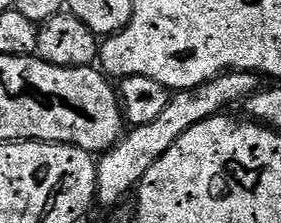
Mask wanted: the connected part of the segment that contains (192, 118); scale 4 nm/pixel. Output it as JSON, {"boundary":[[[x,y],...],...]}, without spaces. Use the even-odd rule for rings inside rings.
{"boundary":[[[228,70],[196,88],[171,93],[168,108],[164,108],[164,112],[160,112],[152,124],[140,124],[127,129],[116,145],[97,159],[97,205],[114,206],[121,198],[126,198],[129,194],[131,197],[148,168],[156,164],[156,160],[160,160],[160,156],[164,156],[164,152],[168,152],[168,148],[172,148],[172,144],[176,144],[176,140],[180,140],[188,128],[229,111],[226,109],[238,101],[239,105],[243,100],[251,98],[260,89],[258,82],[260,78],[257,74],[250,74],[246,70]]]}

